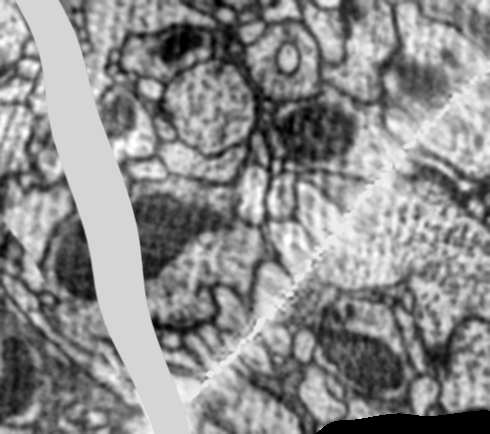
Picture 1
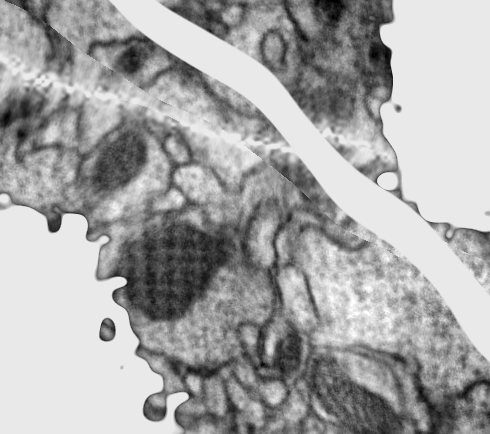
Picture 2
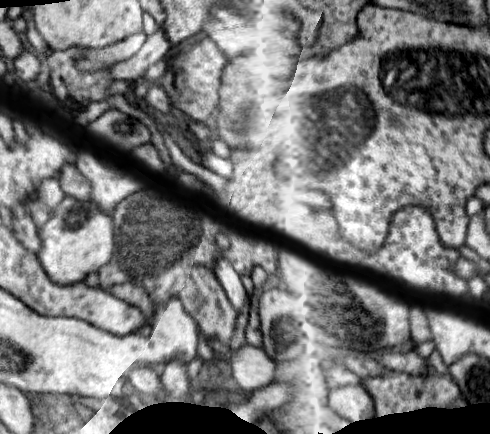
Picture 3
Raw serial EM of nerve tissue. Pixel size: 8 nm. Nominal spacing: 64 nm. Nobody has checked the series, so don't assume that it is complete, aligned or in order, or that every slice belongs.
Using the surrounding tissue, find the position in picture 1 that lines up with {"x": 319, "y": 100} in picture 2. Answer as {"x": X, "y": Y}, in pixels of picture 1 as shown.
{"x": 332, "y": 107}

